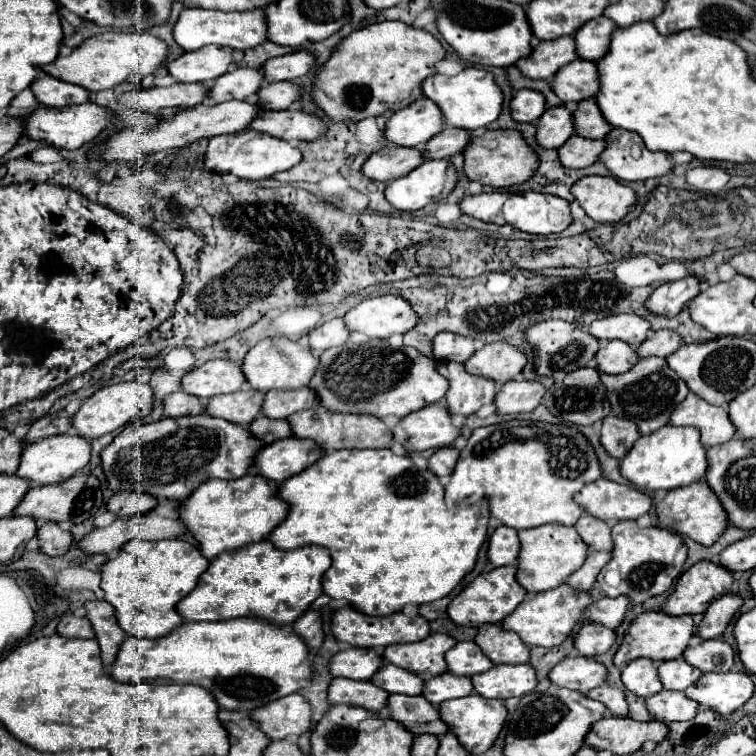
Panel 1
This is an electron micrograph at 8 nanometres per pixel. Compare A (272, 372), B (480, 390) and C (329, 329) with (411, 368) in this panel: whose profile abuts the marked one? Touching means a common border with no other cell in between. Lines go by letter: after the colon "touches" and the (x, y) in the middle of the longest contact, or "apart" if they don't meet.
A: touches (315, 372)
B: touches (444, 376)
C: touches (333, 346)

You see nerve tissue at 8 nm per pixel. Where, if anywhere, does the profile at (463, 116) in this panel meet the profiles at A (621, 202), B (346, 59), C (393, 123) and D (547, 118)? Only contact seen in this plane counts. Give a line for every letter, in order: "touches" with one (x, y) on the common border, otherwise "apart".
A: apart
B: touches (421, 82)
C: touches (437, 109)
D: apart

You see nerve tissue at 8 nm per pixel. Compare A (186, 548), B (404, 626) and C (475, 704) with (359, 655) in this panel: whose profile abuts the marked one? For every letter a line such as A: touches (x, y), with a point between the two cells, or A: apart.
A: apart
B: touches (370, 648)
C: apart

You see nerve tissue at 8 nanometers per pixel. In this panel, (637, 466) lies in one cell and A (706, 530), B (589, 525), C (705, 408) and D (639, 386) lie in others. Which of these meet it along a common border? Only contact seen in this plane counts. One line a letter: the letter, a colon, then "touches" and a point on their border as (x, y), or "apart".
A: touches (686, 485)
B: apart
C: touches (691, 426)
D: touches (655, 430)

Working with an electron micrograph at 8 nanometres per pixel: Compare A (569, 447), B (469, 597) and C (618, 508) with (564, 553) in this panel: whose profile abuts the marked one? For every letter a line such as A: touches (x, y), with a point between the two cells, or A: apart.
A: touches (545, 524)
B: touches (521, 581)
C: apart

